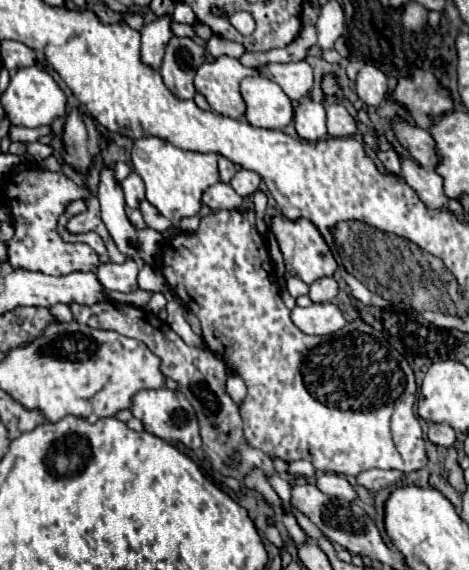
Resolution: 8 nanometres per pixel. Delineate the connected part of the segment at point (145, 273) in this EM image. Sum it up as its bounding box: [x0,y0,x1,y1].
[139,265,167,293]

